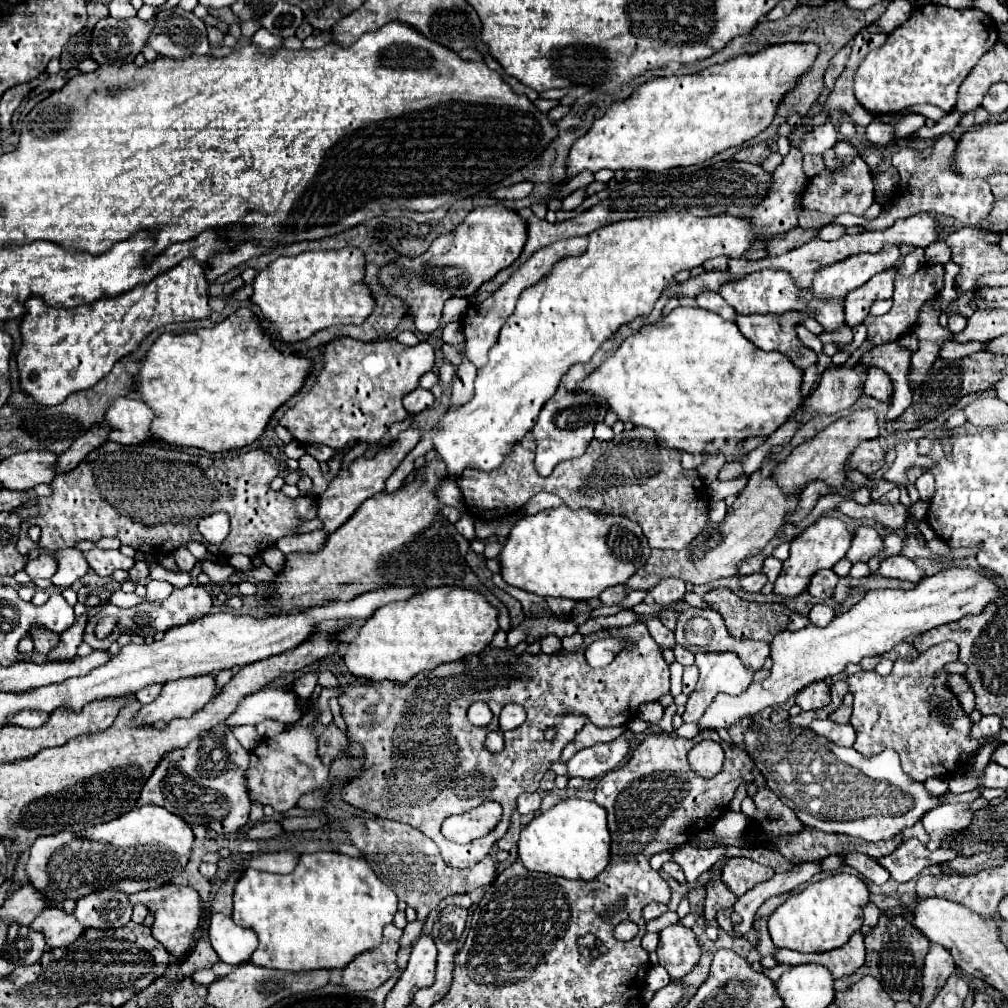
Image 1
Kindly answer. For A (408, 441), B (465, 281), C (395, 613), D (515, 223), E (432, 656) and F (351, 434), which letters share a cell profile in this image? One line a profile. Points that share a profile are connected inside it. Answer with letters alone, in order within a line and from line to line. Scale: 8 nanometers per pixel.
A
B D
C E
F

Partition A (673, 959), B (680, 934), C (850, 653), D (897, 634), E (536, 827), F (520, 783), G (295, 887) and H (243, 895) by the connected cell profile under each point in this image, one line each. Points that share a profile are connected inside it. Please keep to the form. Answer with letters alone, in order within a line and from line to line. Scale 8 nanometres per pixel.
A B
C D
E
F
G H

